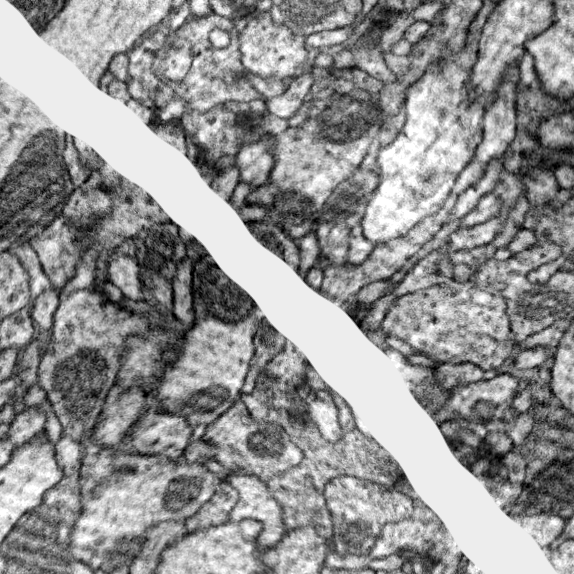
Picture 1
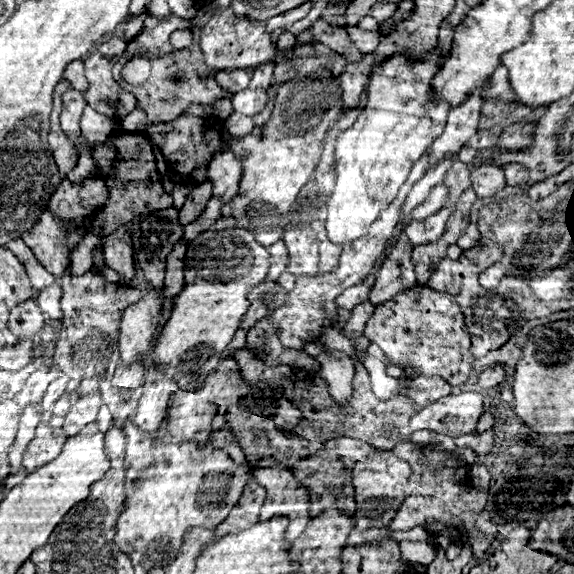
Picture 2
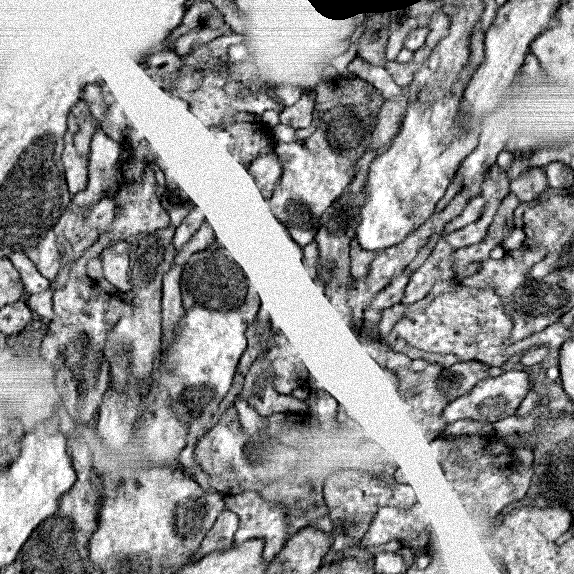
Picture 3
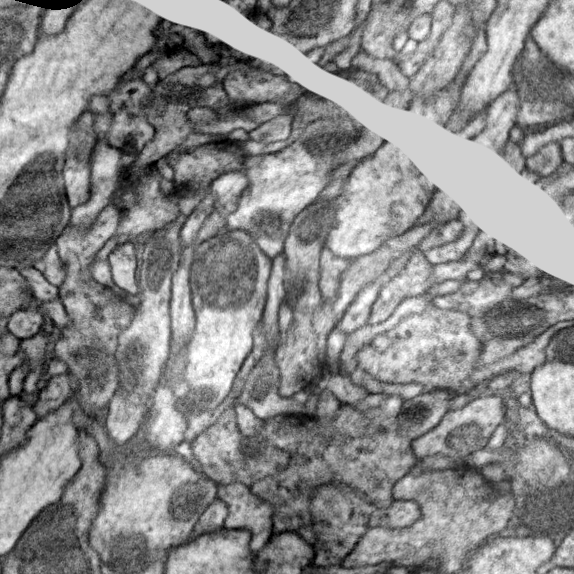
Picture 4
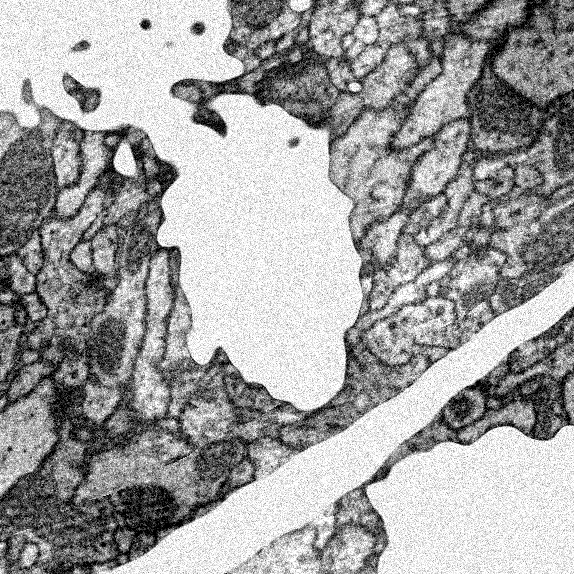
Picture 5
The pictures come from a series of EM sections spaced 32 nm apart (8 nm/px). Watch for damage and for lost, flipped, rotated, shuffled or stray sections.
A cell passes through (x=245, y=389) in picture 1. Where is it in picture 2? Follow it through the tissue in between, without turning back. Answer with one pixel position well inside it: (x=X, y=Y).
(x=269, y=296)

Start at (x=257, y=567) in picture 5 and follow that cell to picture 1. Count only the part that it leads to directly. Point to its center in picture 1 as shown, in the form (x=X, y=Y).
(x=208, y=568)

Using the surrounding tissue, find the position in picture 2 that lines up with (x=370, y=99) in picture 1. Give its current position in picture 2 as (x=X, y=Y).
(x=332, y=76)

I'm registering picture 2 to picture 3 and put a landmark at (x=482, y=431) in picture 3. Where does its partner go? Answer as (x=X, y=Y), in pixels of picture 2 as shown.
(x=444, y=444)

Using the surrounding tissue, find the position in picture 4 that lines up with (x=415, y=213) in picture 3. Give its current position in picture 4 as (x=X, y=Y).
(x=393, y=222)

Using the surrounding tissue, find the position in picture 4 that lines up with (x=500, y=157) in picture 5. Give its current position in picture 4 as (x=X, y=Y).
(x=546, y=129)

